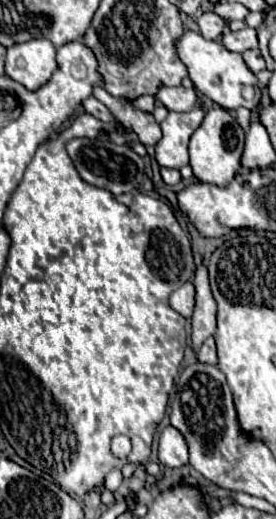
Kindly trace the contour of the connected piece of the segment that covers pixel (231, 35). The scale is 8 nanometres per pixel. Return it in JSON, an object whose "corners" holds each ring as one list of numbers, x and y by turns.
{"corners":[[243,28,239,32,225,32,221,38,221,44,229,50,229,52,243,52,249,48,257,48,257,30,253,28]]}

